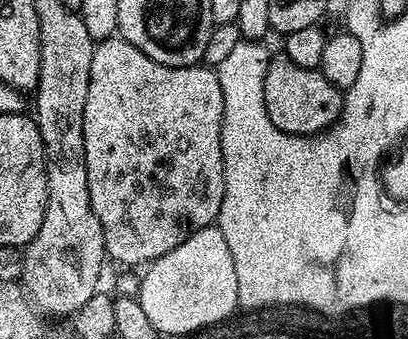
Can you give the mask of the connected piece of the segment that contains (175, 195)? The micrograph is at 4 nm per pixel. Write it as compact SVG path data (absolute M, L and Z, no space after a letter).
M111 37L103 39L95 46L92 53L92 73L88 77L88 101L84 105L84 161L88 165L88 193L92 197L92 209L96 213L96 217L100 217L100 229L104 229L104 245L106 246L107 256L111 260L122 263L123 268L138 269L143 265L149 265L155 259L164 257L164 253L168 253L172 249L176 249L176 245L180 245L190 235L191 231L198 231L201 227L211 226L217 220L220 213L220 201L224 201L224 161L222 160L222 118L224 117L224 93L220 93L220 81L215 68L207 65L195 65L192 67L169 67L168 65L160 65L160 61L152 61L152 57L148 57L144 53L140 53L140 49L136 49L136 45L132 45L121 37Z

